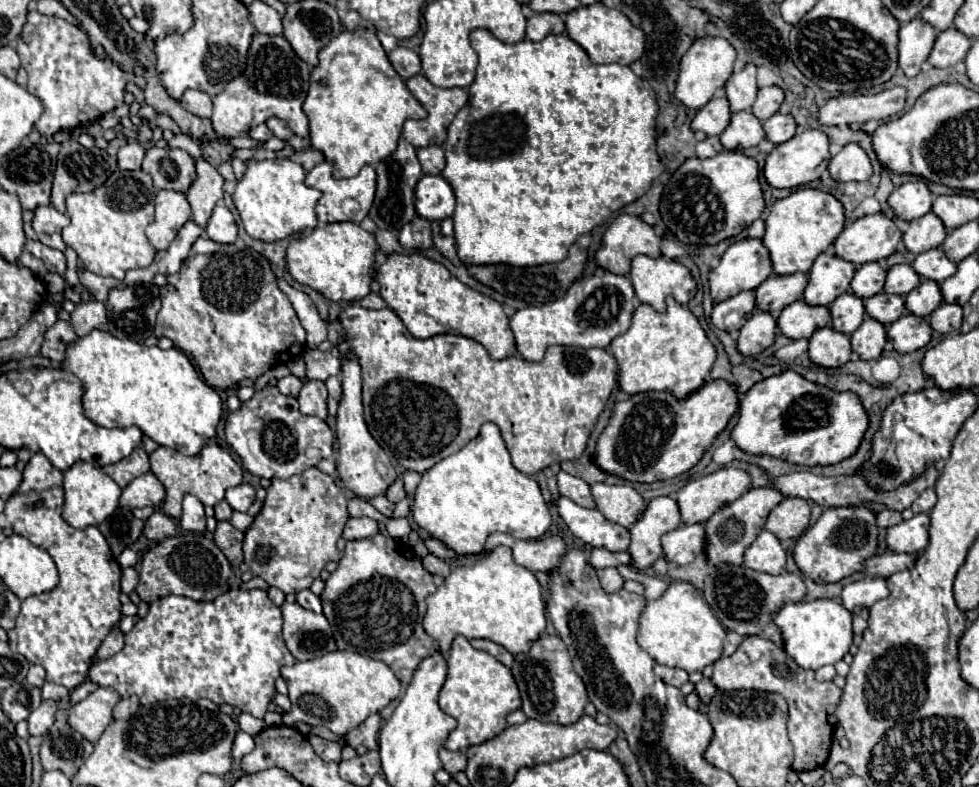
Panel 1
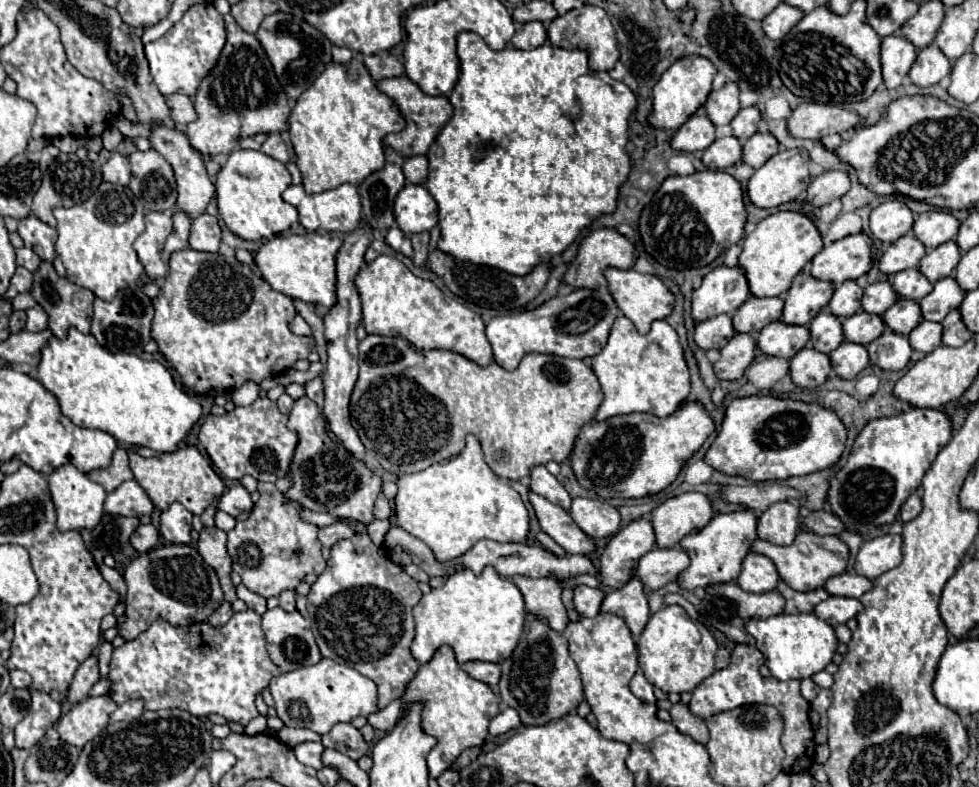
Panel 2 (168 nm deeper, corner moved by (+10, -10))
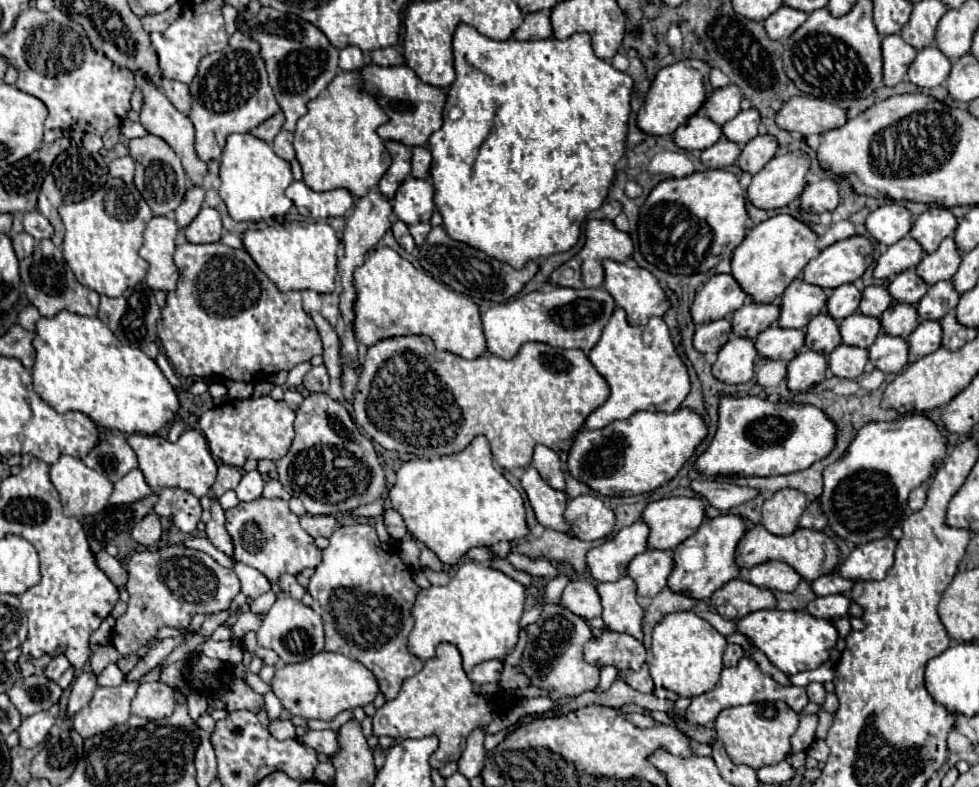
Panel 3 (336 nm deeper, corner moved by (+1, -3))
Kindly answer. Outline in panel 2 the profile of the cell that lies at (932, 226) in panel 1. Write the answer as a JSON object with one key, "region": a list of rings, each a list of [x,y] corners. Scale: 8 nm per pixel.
{"region":[[[905,234],[883,252],[879,260],[879,272],[889,276],[907,268],[917,268],[923,256],[925,246],[913,234]]]}

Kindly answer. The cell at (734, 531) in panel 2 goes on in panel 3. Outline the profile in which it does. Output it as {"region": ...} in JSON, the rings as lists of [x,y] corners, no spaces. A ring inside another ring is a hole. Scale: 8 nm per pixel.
{"region":[[[718,515],[714,519],[706,519],[702,523],[702,527],[690,535],[676,551],[674,551],[674,561],[676,561],[676,569],[670,575],[670,583],[668,587],[672,591],[678,593],[690,593],[696,599],[710,599],[710,595],[720,589],[724,583],[728,583],[730,579],[738,579],[740,577],[740,567],[736,565],[736,545],[740,543],[740,539],[746,533],[746,519],[742,515]],[[688,547],[698,547],[704,553],[704,565],[696,571],[690,571],[684,565],[682,559],[682,551]]]}

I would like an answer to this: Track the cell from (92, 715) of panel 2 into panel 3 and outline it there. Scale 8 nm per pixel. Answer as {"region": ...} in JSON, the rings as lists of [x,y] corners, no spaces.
{"region":[[[122,681],[118,687],[98,687],[90,705],[72,717],[72,727],[84,739],[94,737],[130,717],[130,701],[136,695],[138,683]]]}

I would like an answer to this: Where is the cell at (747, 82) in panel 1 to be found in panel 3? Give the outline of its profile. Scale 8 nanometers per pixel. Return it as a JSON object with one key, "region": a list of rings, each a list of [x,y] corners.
{"region":[[[730,83],[728,87],[716,89],[704,103],[704,109],[712,121],[718,125],[728,123],[740,113],[740,101],[742,101],[742,91],[738,85]]]}

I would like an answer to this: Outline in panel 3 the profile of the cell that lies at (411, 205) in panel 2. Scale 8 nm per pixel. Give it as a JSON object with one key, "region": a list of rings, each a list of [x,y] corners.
{"region":[[[408,177],[396,191],[392,201],[394,213],[406,225],[430,221],[436,205],[434,205],[434,187],[424,179]]]}

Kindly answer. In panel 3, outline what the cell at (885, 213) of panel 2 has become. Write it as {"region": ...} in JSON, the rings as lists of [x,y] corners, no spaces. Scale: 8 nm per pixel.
{"region":[[[892,201],[872,211],[866,219],[866,227],[878,243],[894,245],[910,233],[912,213],[902,203]]]}

